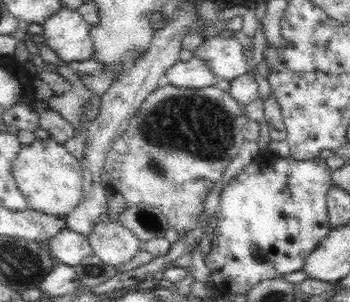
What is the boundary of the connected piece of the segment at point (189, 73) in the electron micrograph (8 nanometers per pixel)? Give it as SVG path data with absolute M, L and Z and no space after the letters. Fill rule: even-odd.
M194 55L187 62L178 60L165 72L162 82L184 88L215 86L218 81L215 72L200 57Z

